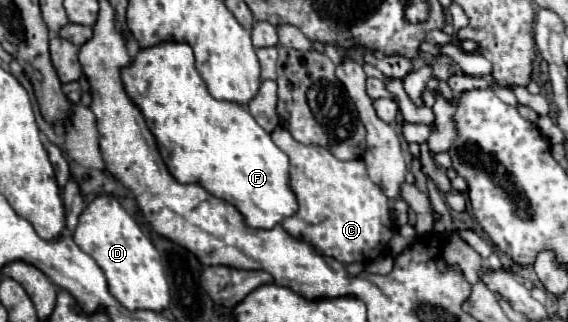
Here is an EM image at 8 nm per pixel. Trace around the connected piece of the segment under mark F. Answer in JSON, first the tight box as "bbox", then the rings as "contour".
{"bbox":[122,42,298,228],"contour":[[[160,42],[140,48],[132,64],[122,68],[130,100],[140,108],[170,174],[178,182],[194,182],[210,194],[234,204],[252,228],[274,228],[298,210],[288,186],[288,156],[242,104],[216,100],[196,72],[192,48],[184,42]]]}

